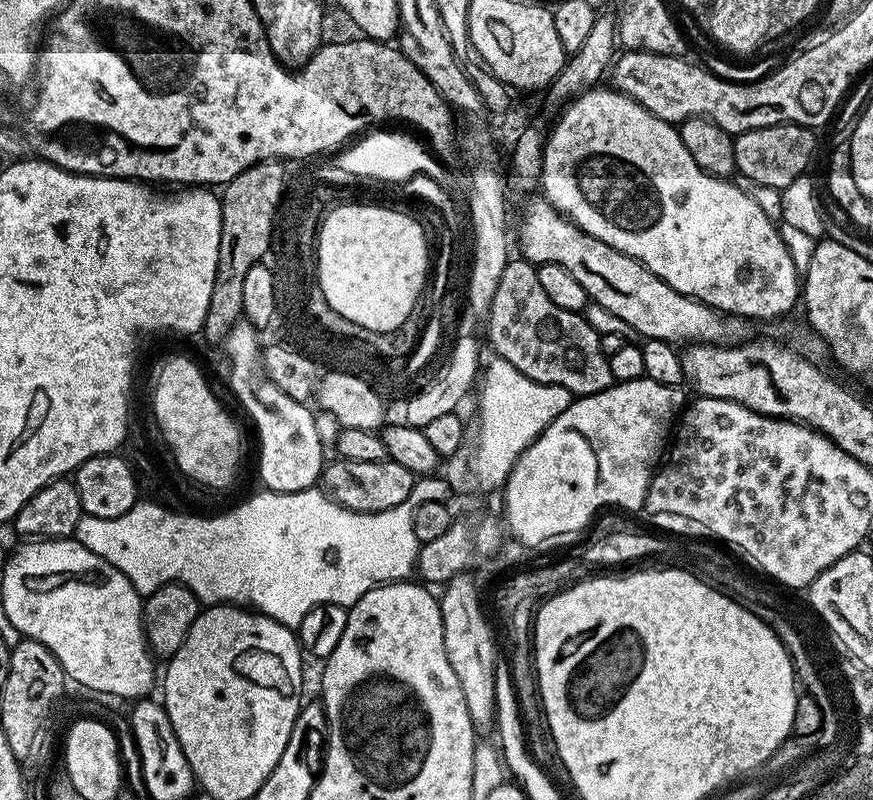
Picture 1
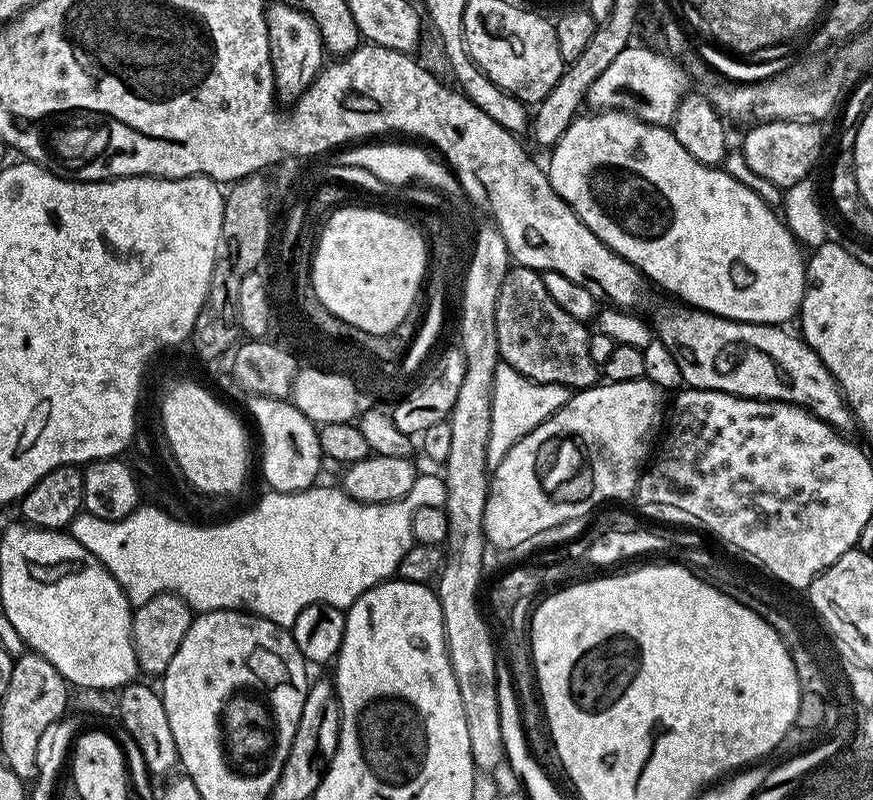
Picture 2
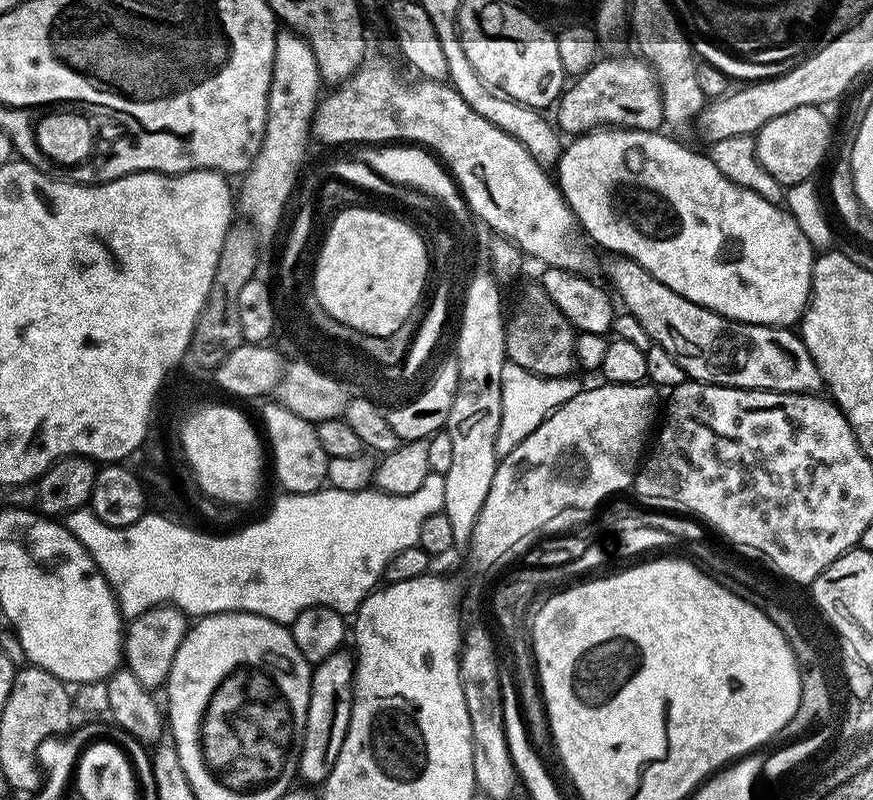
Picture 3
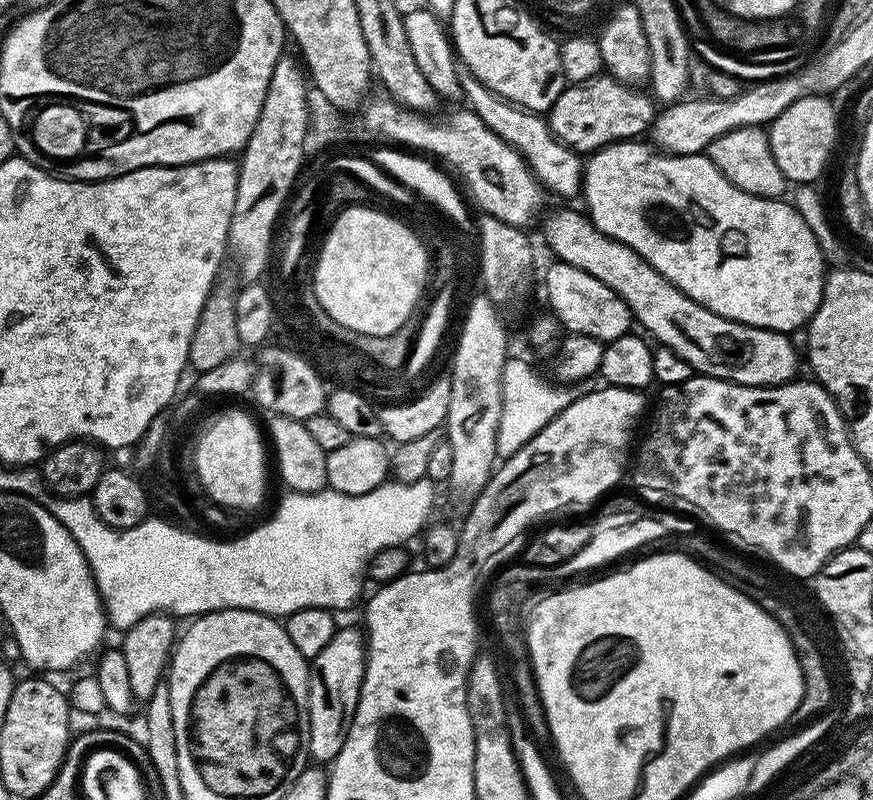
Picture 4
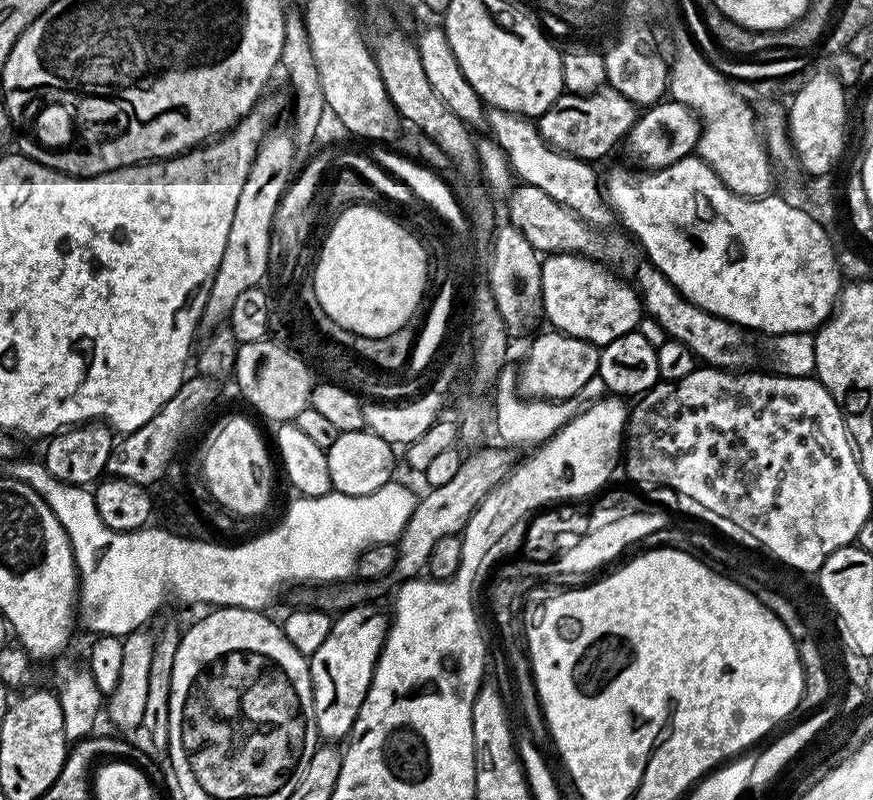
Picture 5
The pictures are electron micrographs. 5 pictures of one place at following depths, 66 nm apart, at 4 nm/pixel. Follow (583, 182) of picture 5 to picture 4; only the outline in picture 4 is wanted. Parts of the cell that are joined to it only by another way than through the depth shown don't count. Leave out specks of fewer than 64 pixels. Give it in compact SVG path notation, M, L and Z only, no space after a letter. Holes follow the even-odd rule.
M467 70L461 71L459 75L463 99L467 107L474 114L478 114L478 118L482 118L482 122L486 122L486 126L490 126L490 130L494 130L494 134L502 138L502 142L506 142L528 163L528 169L541 185L551 195L553 192L556 196L579 197L582 192L585 165L581 153L575 152L573 148L567 148L550 130L547 119L543 115L509 104L501 96L491 92L477 76Z

